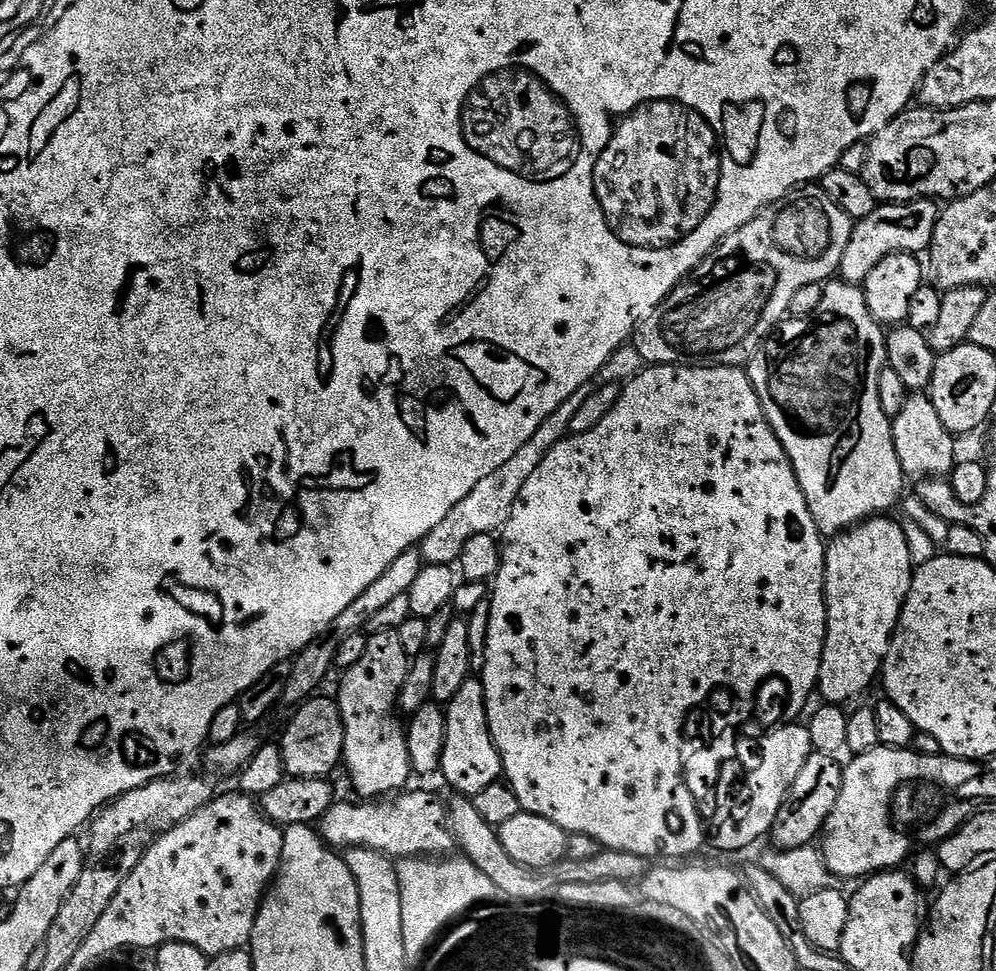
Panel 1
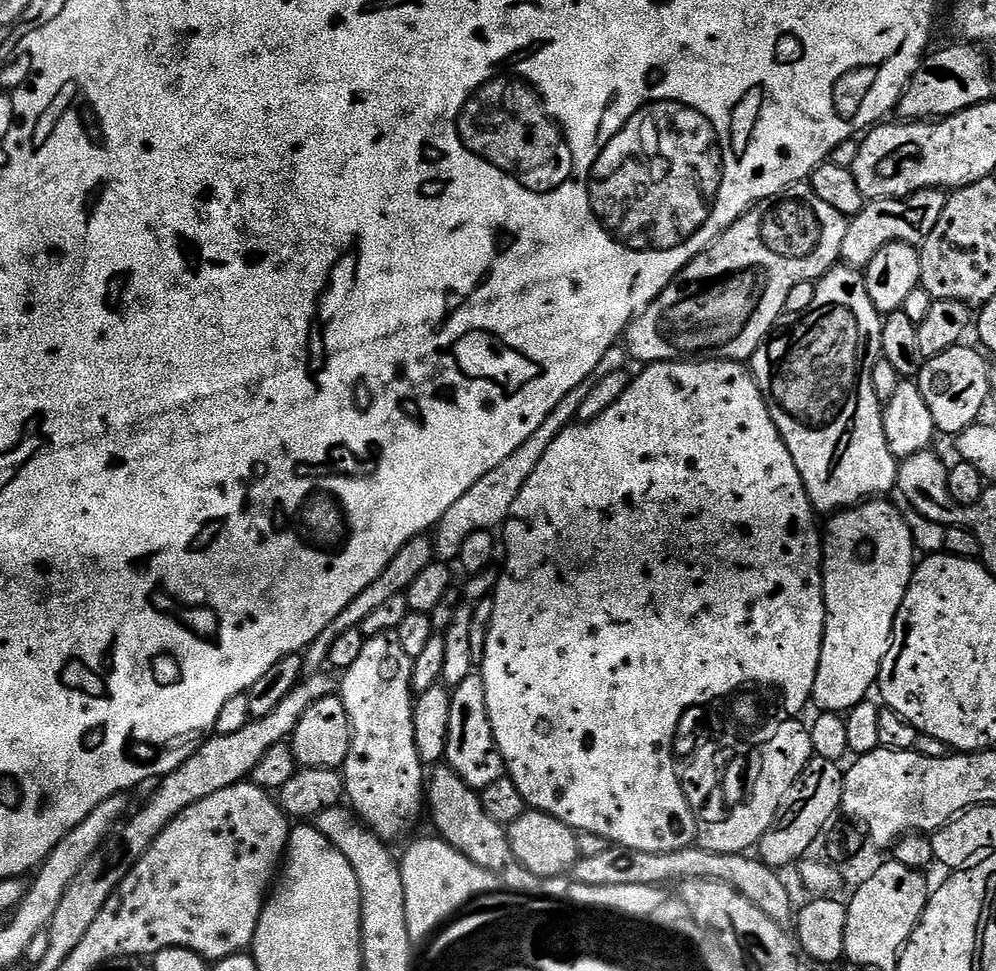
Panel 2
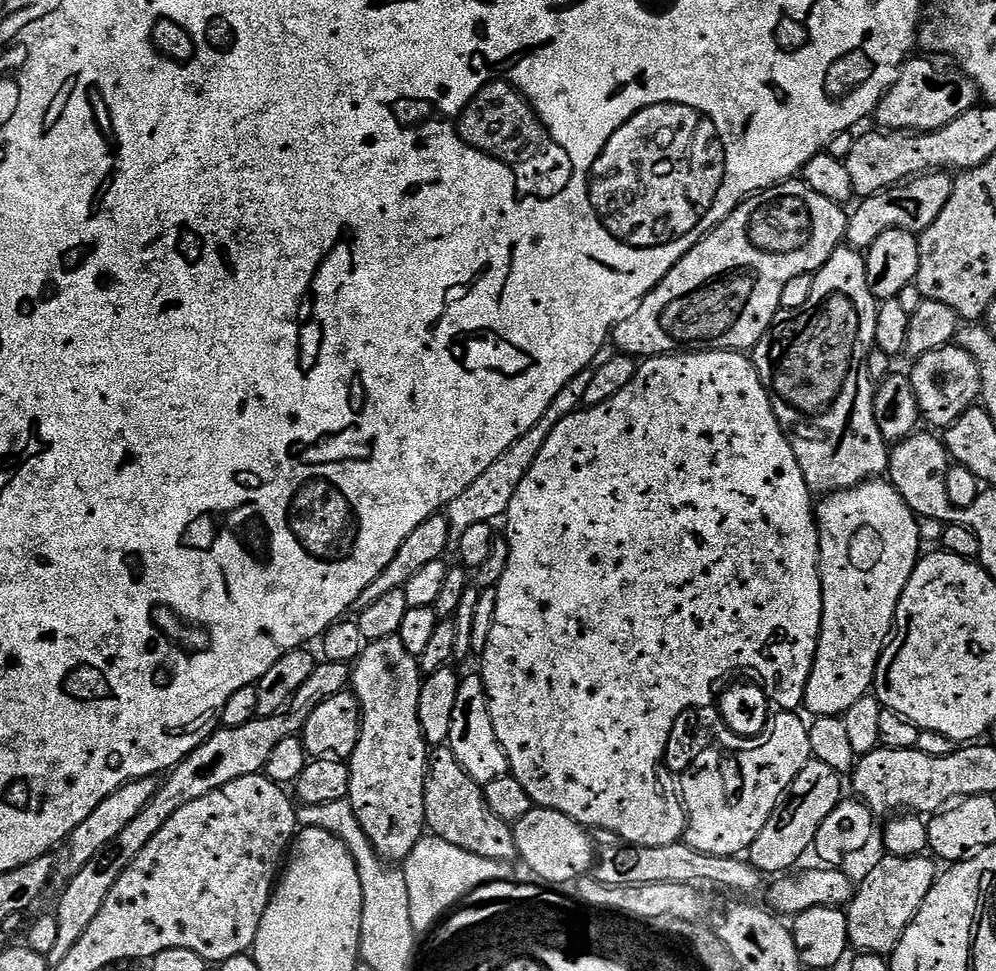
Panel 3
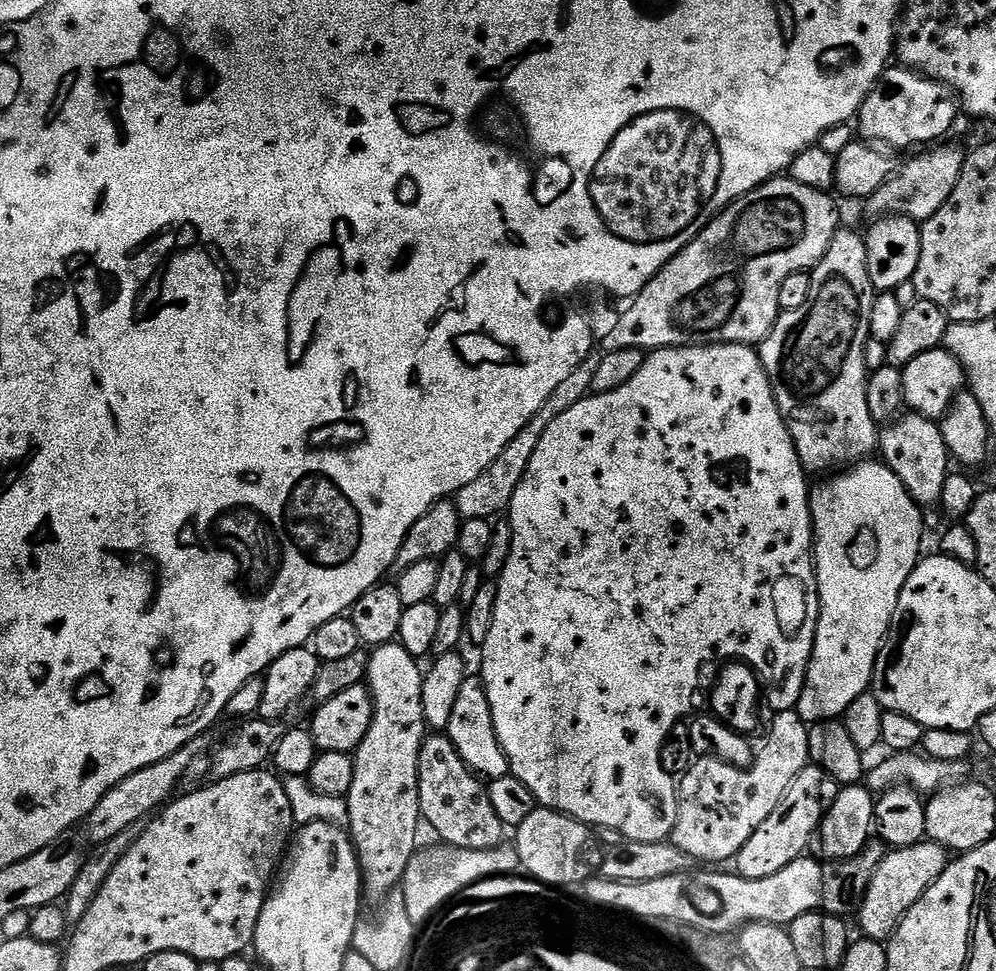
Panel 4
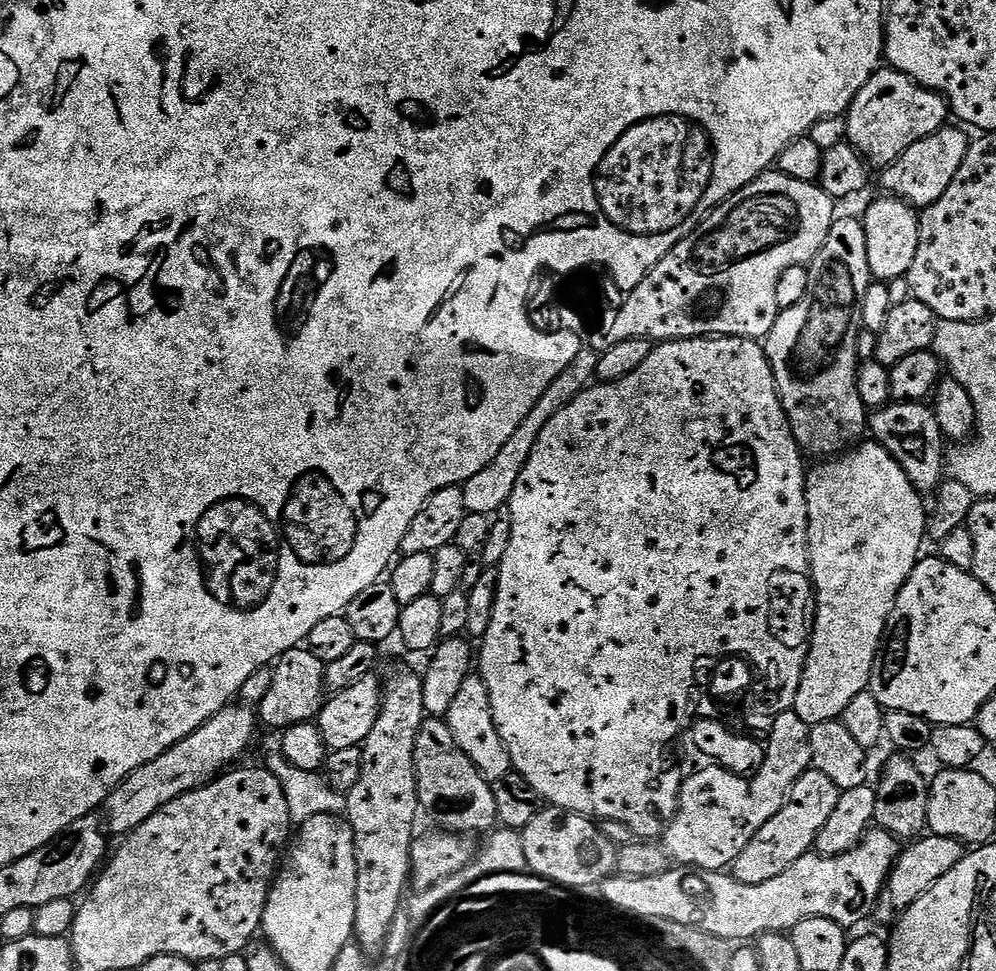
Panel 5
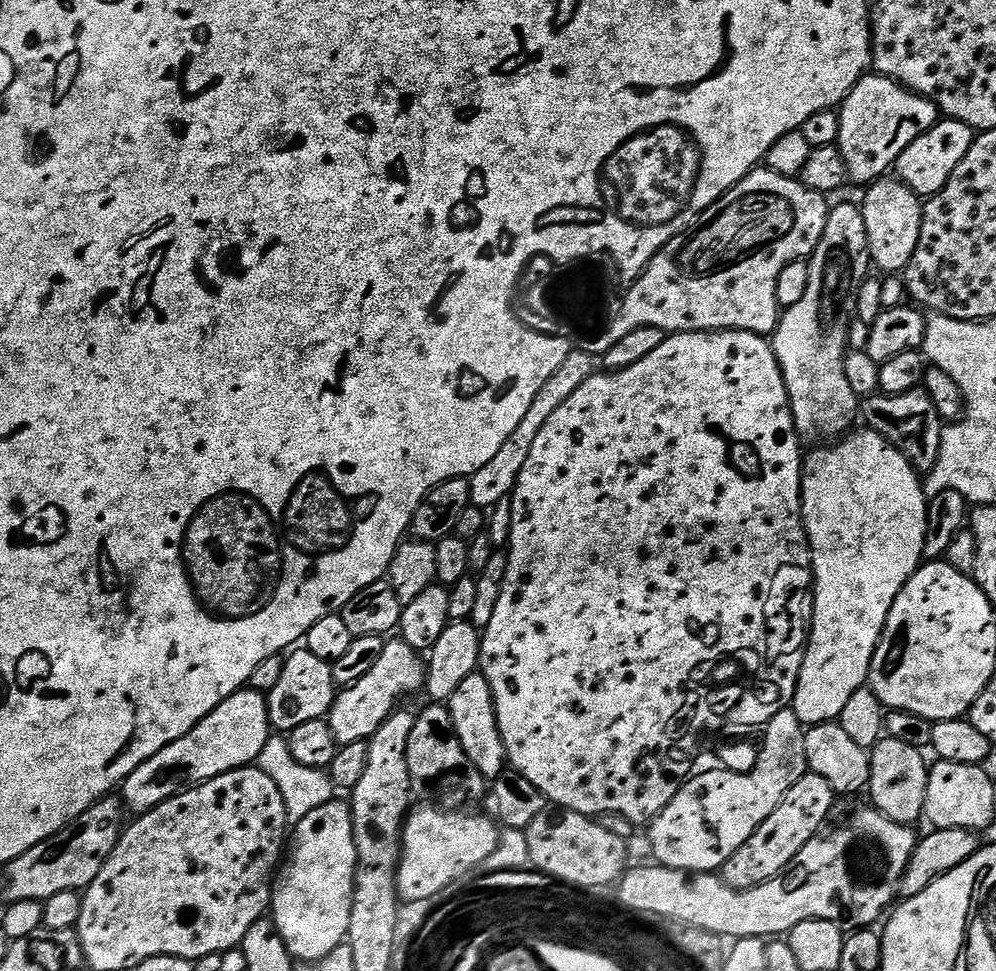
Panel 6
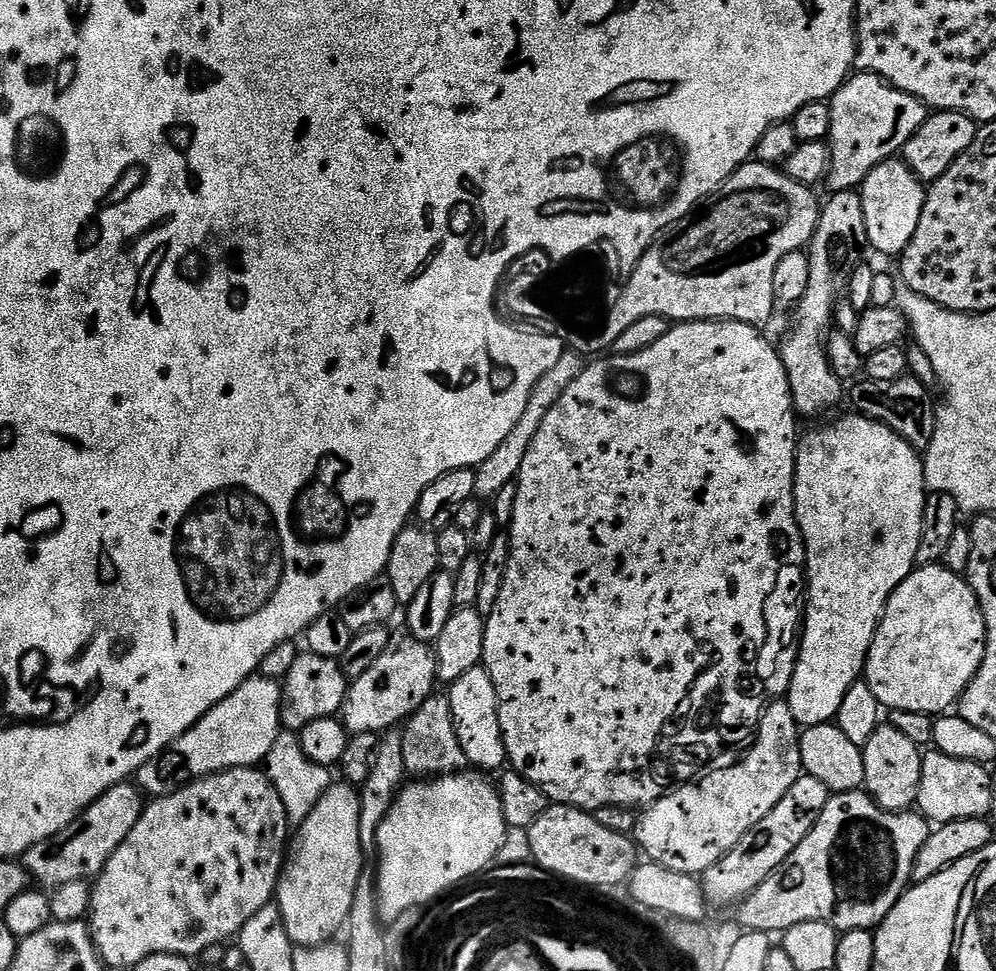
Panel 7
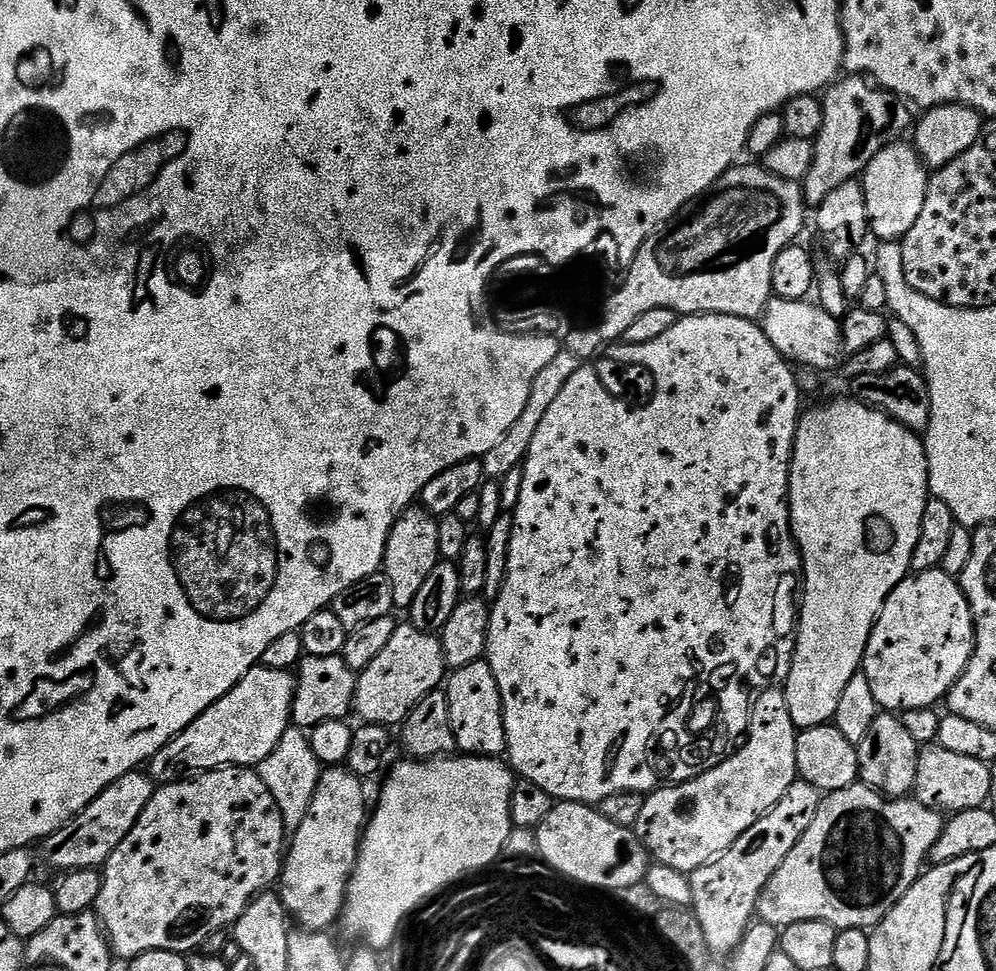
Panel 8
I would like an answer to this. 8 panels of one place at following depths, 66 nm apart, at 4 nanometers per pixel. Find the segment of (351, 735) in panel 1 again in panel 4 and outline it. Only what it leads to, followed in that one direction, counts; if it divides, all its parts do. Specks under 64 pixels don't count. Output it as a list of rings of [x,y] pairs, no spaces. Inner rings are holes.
[[[399,642],[375,645],[368,658],[366,687],[372,696],[372,721],[370,730],[366,730],[366,738],[362,738],[354,753],[354,783],[346,797],[346,828],[352,843],[356,845],[363,891],[373,892],[377,898],[385,898],[401,887],[406,866],[410,866],[410,858],[418,851],[416,835],[422,829],[418,798],[418,754],[426,735],[426,725],[422,710],[424,672],[416,664],[419,664],[417,657],[410,655]]]

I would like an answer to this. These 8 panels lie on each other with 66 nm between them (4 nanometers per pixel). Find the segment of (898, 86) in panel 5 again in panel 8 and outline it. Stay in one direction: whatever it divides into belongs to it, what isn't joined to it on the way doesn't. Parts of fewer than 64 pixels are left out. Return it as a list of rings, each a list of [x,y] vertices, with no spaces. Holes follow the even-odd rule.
[[[852,74],[847,78],[849,80],[837,79],[822,96],[824,121],[822,122],[822,130],[817,134],[814,141],[816,157],[806,174],[806,178],[802,181],[805,205],[812,210],[819,208],[820,203],[826,198],[826,194],[838,190],[838,186],[842,186],[842,182],[850,182],[863,177],[866,166],[870,166],[874,154],[881,152],[886,145],[899,141],[903,137],[900,135],[908,127],[909,131],[914,124],[914,116],[912,120],[913,109],[899,96],[895,96],[893,92],[887,91],[859,75]]]

